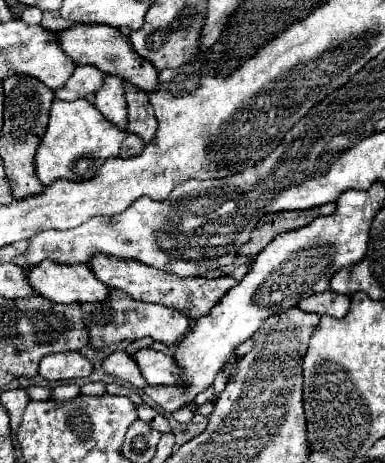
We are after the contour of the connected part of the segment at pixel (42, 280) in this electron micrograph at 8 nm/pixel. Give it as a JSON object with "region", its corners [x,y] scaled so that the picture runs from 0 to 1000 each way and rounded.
{"region":[[[112,562],[96,579],[65,583],[70,605],[86,626],[106,639],[179,657],[179,652],[262,652],[283,639],[283,618],[257,609],[226,570],[138,570],[138,562]]]}

